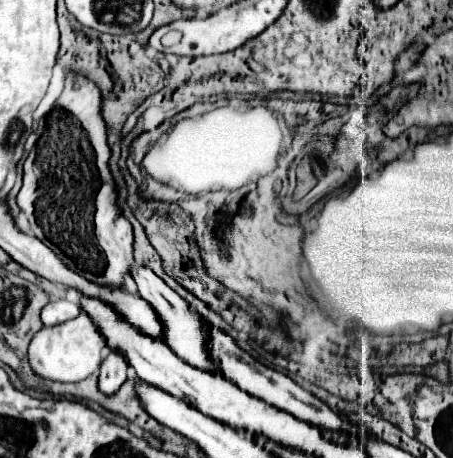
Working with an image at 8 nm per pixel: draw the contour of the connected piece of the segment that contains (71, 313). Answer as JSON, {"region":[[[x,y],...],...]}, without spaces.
{"region":[[[56,300],[56,302],[48,302],[42,308],[42,322],[44,326],[54,326],[54,324],[62,324],[66,320],[72,320],[80,314],[80,306],[68,300]]]}

